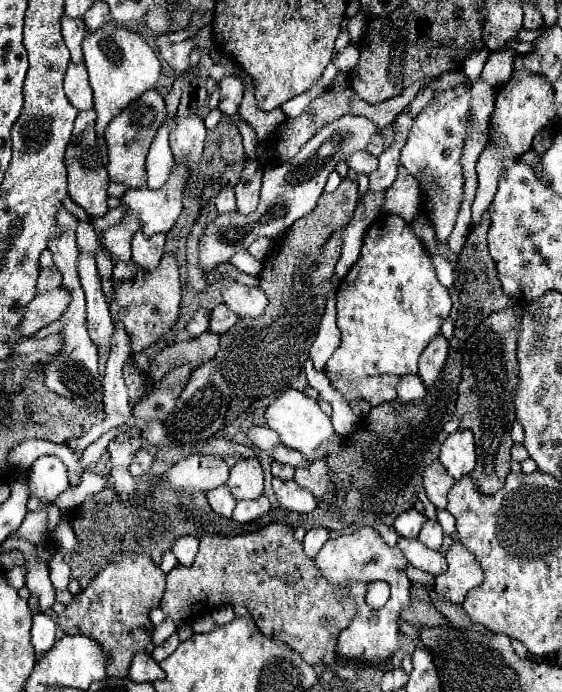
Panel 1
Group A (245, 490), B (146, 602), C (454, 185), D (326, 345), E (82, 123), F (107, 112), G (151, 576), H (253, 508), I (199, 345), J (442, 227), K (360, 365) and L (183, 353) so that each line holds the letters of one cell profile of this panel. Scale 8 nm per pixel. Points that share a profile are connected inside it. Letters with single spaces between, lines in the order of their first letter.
A
B G
C J
D
E
F
H
I L
K

